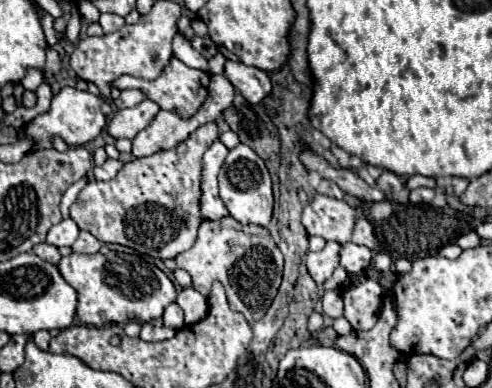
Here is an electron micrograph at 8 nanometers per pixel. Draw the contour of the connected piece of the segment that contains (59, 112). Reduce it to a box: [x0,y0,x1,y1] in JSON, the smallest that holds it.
[25,87,107,151]

